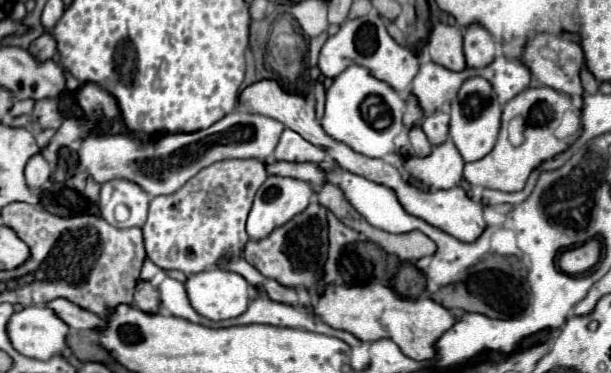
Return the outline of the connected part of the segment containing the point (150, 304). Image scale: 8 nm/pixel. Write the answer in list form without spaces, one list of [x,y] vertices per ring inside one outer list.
[[[139,280],[135,290],[135,306],[147,314],[159,312],[159,292],[149,282]]]

